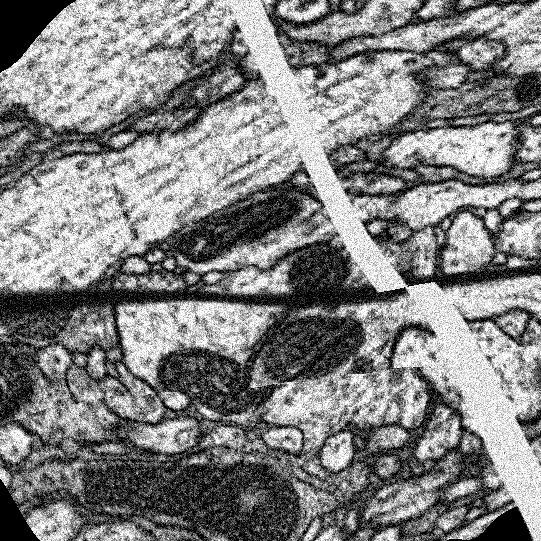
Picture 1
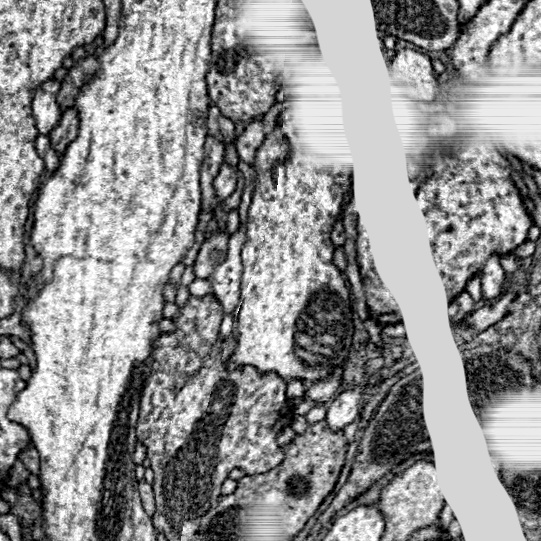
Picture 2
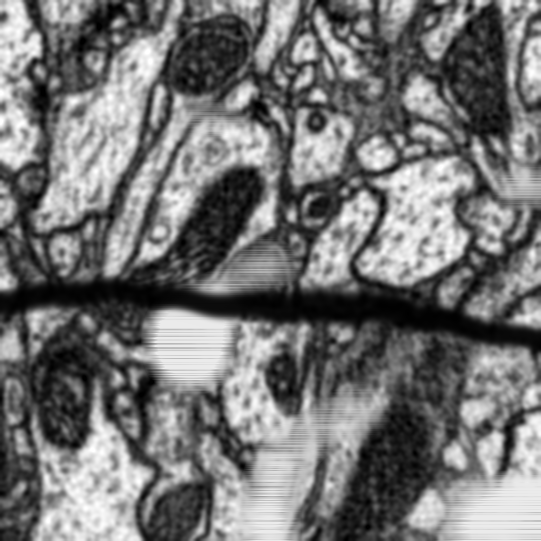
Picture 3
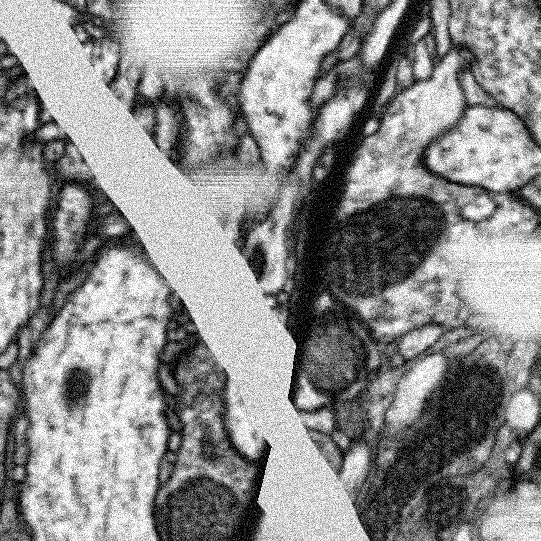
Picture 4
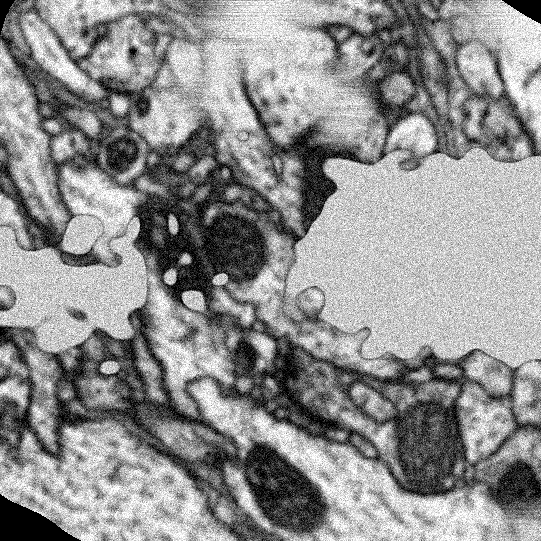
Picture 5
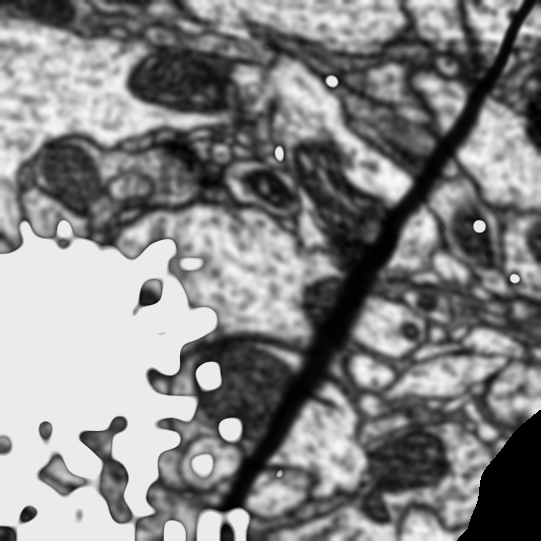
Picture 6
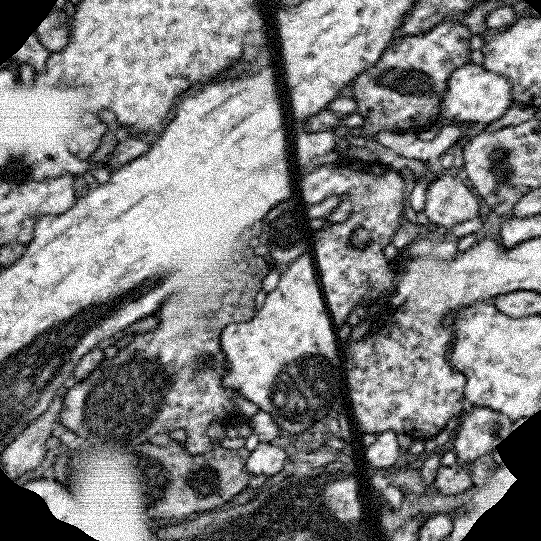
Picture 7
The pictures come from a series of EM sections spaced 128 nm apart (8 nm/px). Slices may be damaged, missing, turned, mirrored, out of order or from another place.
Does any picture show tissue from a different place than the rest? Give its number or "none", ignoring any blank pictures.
none

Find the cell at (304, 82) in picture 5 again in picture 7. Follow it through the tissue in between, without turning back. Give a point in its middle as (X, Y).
(509, 362)

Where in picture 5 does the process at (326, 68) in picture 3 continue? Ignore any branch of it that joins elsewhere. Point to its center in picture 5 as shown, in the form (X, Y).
(164, 79)

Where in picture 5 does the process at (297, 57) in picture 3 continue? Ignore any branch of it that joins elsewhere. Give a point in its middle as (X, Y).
(47, 50)

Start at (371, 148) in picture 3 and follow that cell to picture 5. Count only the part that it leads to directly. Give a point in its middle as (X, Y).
(187, 60)

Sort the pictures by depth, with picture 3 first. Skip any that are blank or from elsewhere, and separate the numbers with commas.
3, 6, 5, 4, 1, 7, 2

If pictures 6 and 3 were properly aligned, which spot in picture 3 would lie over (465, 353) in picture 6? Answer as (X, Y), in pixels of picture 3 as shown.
(333, 61)

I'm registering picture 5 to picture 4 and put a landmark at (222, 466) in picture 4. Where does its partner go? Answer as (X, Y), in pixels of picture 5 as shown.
(391, 394)

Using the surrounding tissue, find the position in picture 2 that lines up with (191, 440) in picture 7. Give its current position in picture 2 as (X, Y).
(252, 466)

